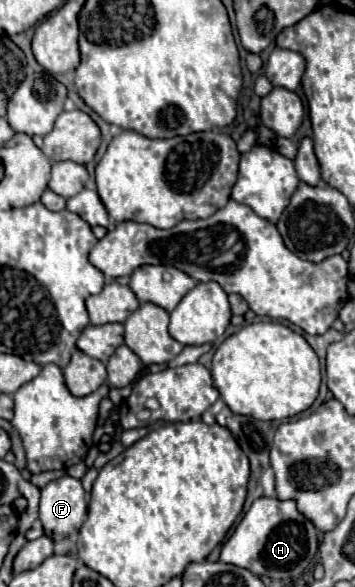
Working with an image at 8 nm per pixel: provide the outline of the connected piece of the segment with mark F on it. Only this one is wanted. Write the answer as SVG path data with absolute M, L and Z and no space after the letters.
M63 476L59 480L49 482L41 490L39 520L45 528L45 534L51 540L55 540L56 554L66 554L69 550L73 554L77 552L76 547L72 549L73 547L68 545L68 540L66 543L63 538L77 534L85 516L87 516L87 504L81 480Z

